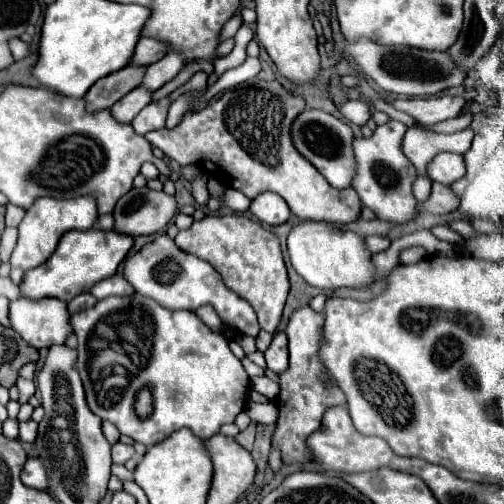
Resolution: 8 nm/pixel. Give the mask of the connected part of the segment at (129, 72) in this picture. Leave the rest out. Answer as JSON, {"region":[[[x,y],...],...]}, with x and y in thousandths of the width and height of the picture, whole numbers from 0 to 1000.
{"region":[[[250,131],[234,143],[198,155],[171,187],[175,214],[179,218],[218,214],[226,202],[234,202],[258,179],[274,175],[274,167],[282,167],[282,143],[290,143],[290,135],[294,131]]]}

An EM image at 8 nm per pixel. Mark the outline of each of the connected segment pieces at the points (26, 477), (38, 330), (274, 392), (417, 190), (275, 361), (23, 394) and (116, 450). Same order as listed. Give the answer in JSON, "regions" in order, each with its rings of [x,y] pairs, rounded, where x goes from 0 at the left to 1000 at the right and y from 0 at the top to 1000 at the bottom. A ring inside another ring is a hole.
{"regions":[[[[56,909],[48,929],[44,929],[44,960],[67,972],[95,972],[95,948],[91,948],[91,929],[79,913]]],[[[52,587],[20,603],[24,651],[67,690],[127,683],[147,655],[139,651],[135,599],[115,591],[60,595]]],[[[516,746],[516,750],[500,750],[500,774],[524,782],[532,794],[544,794],[552,786],[552,774],[556,766],[540,754],[532,754],[528,746]]],[[[829,349],[825,361],[821,361],[821,389],[825,389],[833,401],[845,401],[849,389],[853,389],[853,369],[857,369],[857,361],[853,361],[849,353]]],[[[548,659],[540,683],[532,687],[528,702],[528,718],[532,718],[532,734],[540,734],[544,742],[560,742],[571,730],[571,667],[567,659]]],[[[38,748],[30,764],[40,770],[40,790],[36,796],[42,802],[56,798],[60,788],[69,782],[71,764],[65,754]]],[[[242,877],[222,885],[222,913],[226,913],[226,921],[250,921],[258,909],[266,909],[266,889],[262,885],[250,885]]]]}

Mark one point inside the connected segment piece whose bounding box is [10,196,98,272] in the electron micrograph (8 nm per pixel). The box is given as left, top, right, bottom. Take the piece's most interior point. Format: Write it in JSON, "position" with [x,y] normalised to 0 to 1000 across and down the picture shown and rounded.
{"position":[87,442]}

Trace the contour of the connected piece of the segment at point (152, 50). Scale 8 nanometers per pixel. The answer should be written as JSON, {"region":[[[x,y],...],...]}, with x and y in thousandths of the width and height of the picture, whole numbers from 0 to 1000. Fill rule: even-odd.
{"region":[[[278,75],[262,127],[306,127],[329,107],[333,107],[333,87],[310,79],[310,75]]]}

